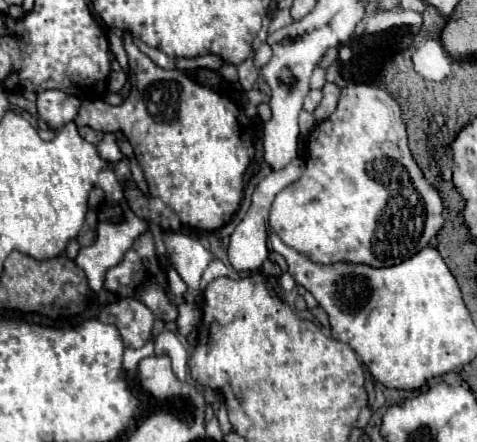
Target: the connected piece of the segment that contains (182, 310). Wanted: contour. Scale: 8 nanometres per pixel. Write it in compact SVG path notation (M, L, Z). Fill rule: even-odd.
M182 303L182 305L178 305L178 319L176 319L178 333L182 335L190 334L190 331L193 331L200 323L201 317L202 310L196 303L192 303L192 305Z

